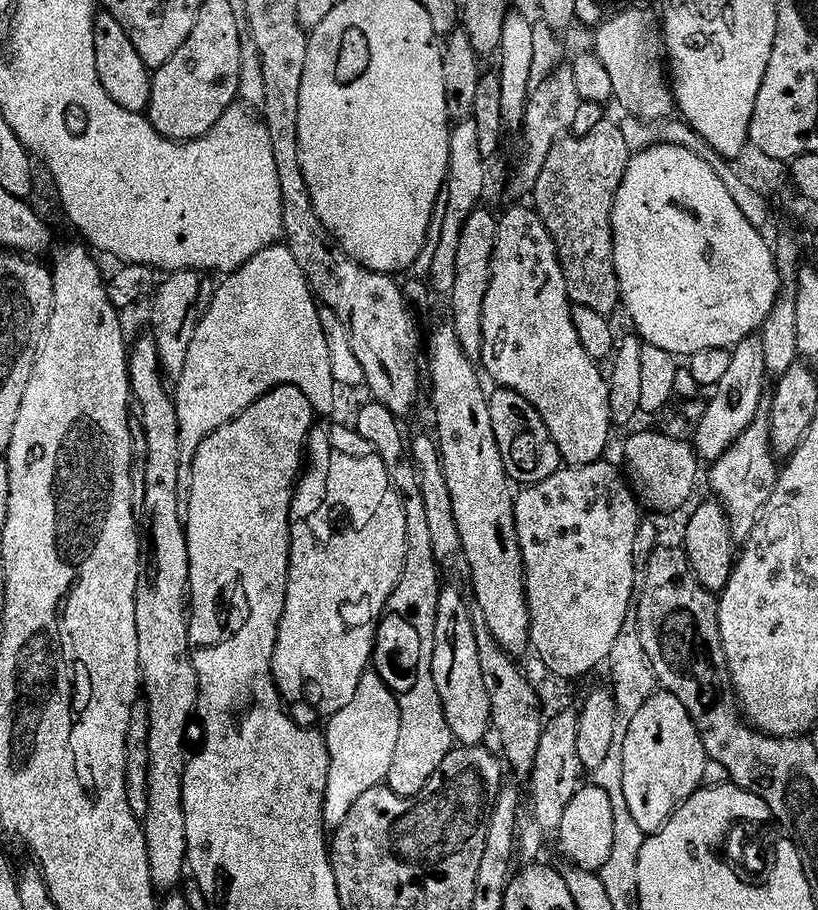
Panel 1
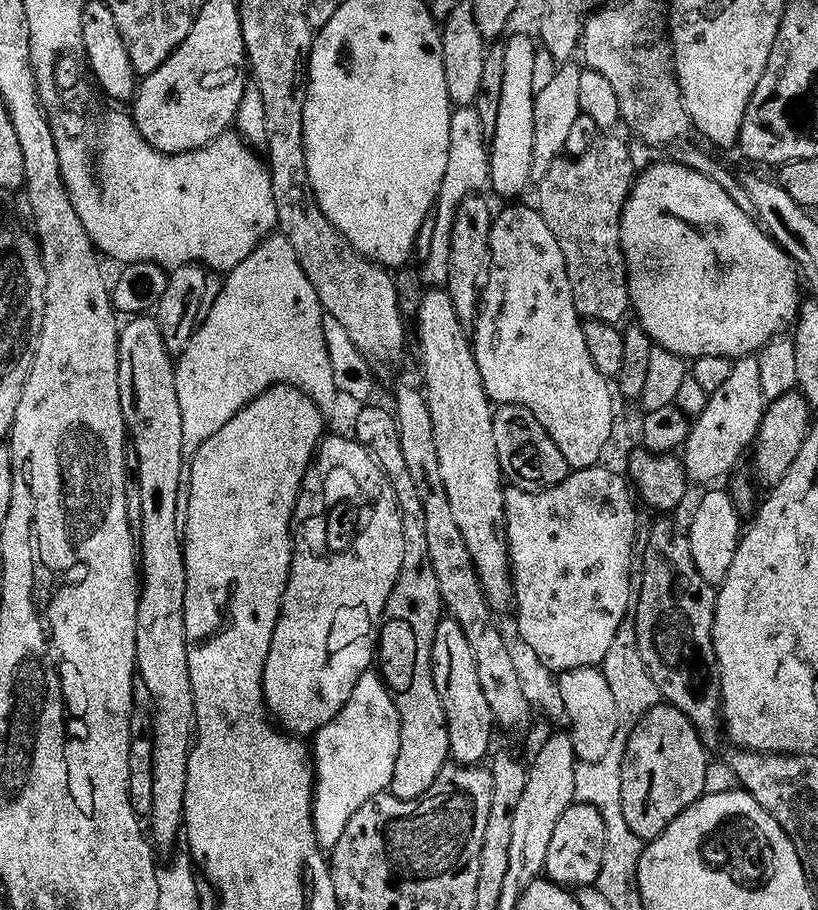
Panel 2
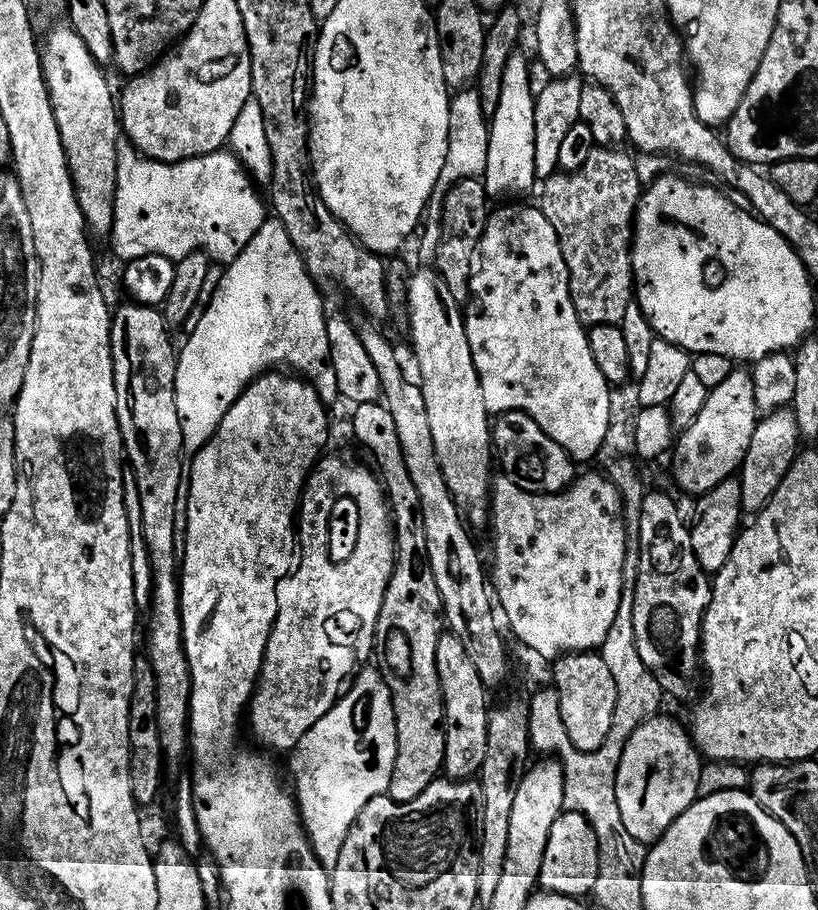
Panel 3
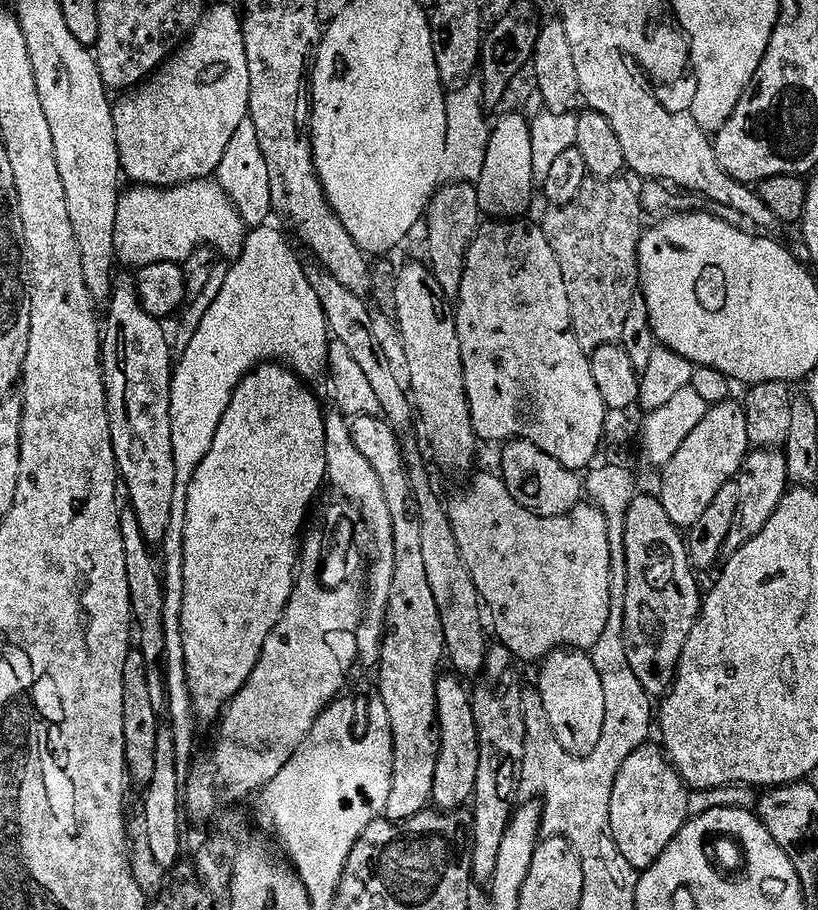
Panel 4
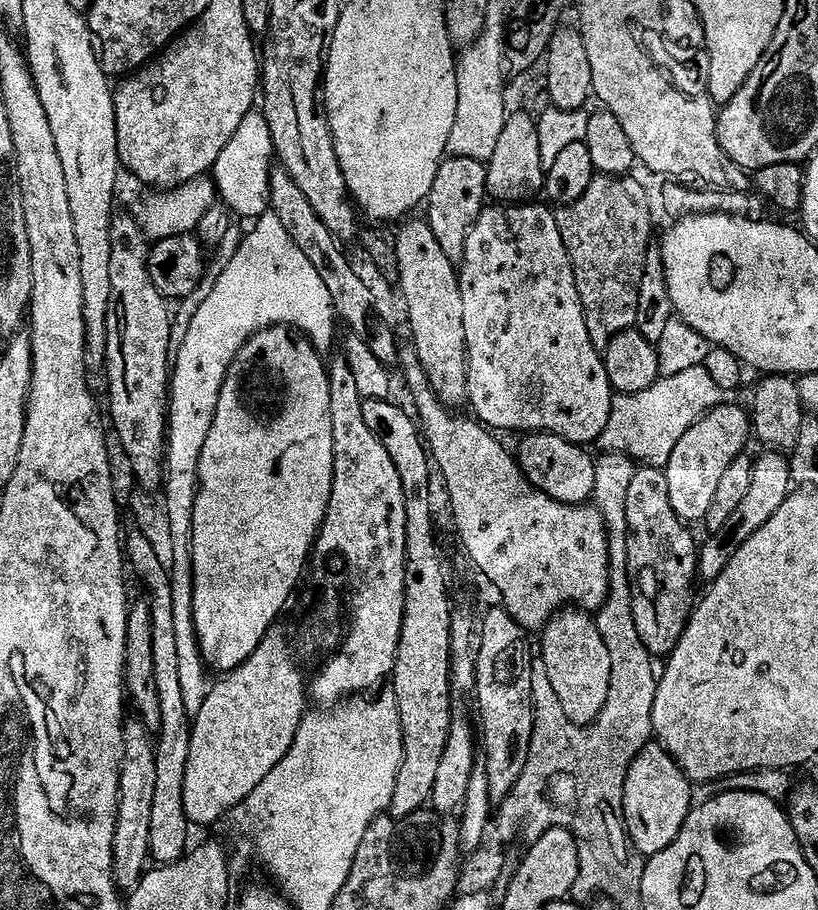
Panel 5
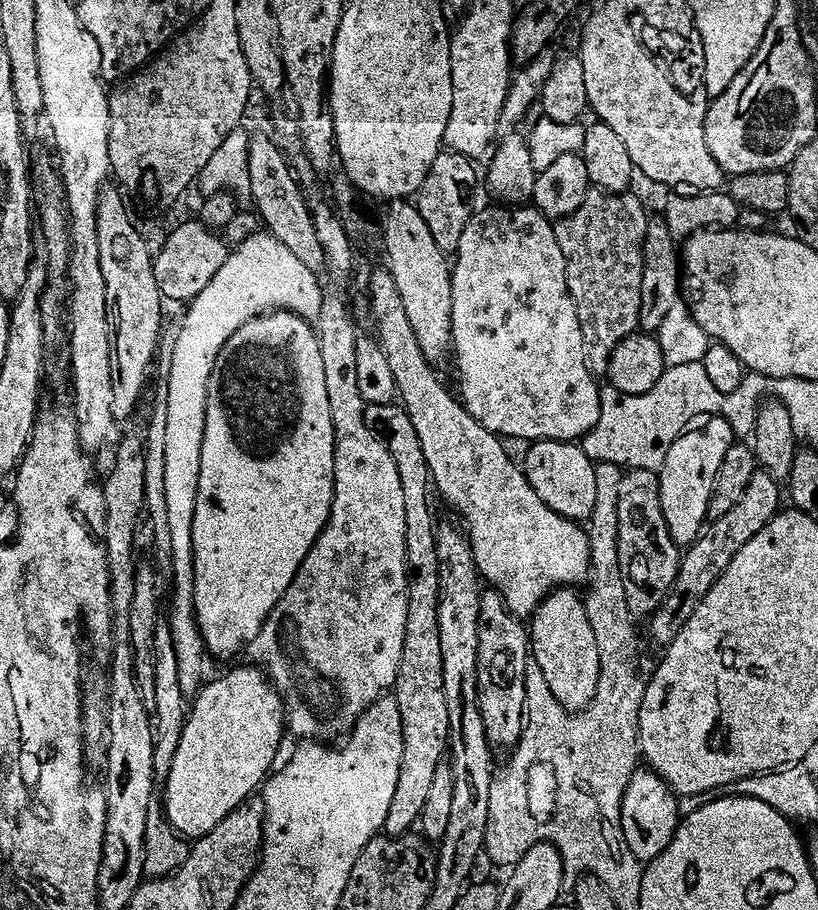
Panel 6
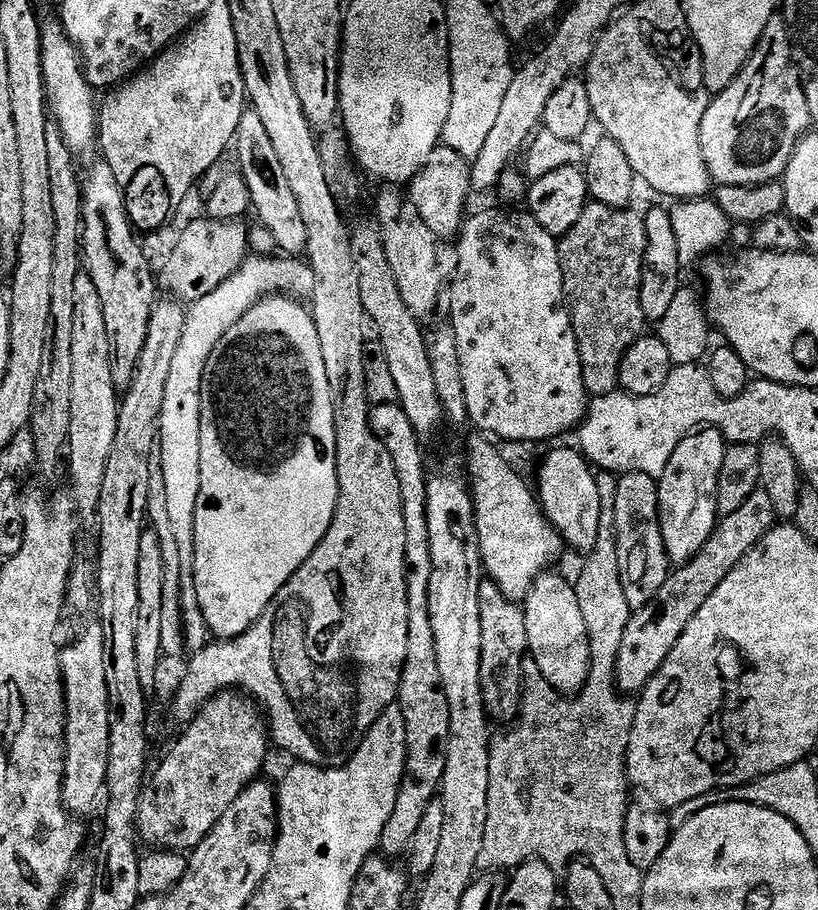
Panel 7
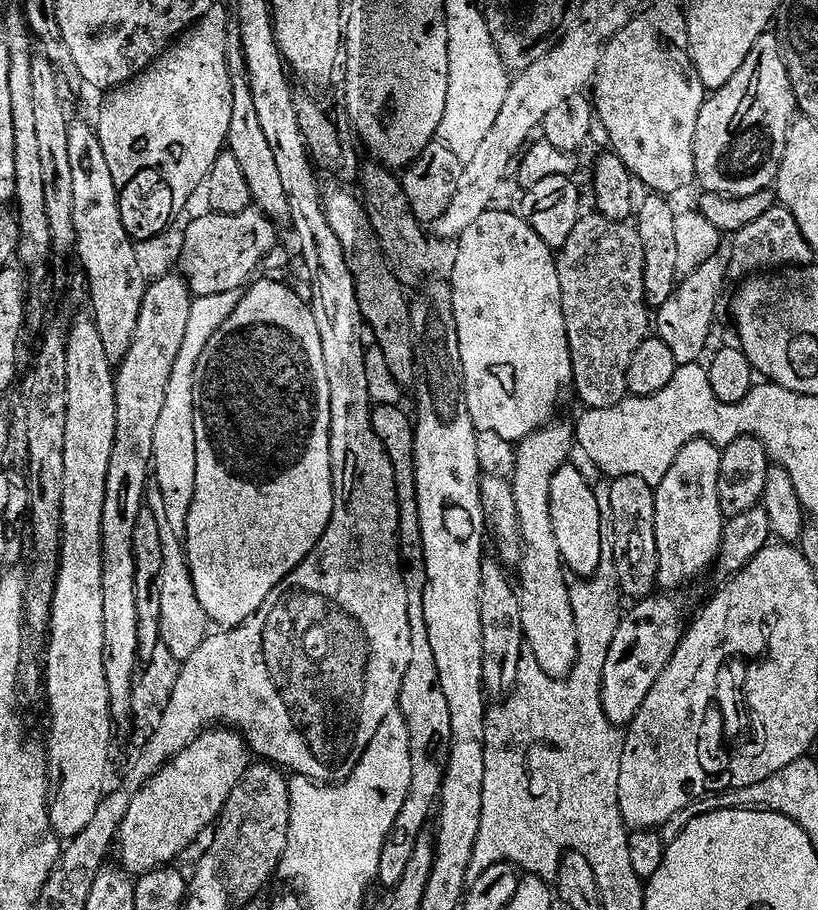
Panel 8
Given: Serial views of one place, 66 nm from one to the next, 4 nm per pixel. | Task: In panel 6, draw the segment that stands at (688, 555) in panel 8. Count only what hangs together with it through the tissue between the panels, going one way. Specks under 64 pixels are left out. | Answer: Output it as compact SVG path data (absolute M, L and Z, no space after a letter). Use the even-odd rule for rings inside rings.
M708 418L699 426L686 431L668 448L666 462L658 473L660 505L664 511L666 526L677 546L691 546L701 539L703 532L700 531L704 528L704 520L709 519L708 507L714 494L718 470L722 470L722 461L737 440L730 421Z

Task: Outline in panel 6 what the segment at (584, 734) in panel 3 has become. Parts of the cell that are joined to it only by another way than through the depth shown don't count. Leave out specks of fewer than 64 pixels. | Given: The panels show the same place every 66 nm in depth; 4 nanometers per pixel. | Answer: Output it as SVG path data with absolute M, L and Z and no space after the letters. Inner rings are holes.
M571 587L559 589L540 603L540 608L530 620L530 656L538 667L539 675L548 679L552 684L552 690L559 697L559 701L567 705L568 711L577 713L586 710L594 701L597 693L597 639L594 636L593 627L587 620L587 606L581 593Z

